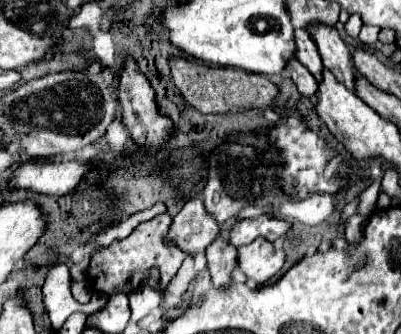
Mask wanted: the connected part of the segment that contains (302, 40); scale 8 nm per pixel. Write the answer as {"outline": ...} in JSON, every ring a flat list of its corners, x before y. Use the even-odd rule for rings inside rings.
{"outline":[[295,29,293,37,295,37,295,47,297,47,295,57,319,79,321,71,323,71,323,63,321,63,321,57,319,57,317,45,311,41,311,37,305,29]]}

